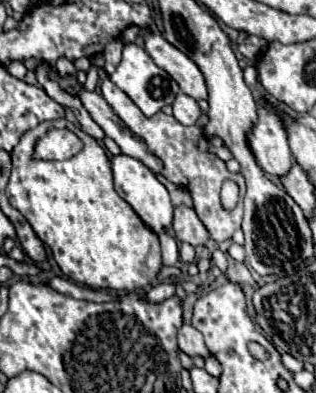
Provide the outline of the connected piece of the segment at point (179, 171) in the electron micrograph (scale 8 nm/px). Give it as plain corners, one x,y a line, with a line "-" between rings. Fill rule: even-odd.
115,41
115,43
109,43
102,52
105,59
104,71
106,77
103,79
103,85
101,85
101,93
105,97
105,101
115,109
115,113
125,121
125,125
139,137
143,137
143,141
147,143
149,151
155,153
165,169
163,169
163,177
169,179
171,183
179,185
179,187
185,187
189,189
191,197
193,197
193,203
195,203
195,213
199,215
199,219
205,223
205,227
211,231
211,237
215,241
227,241
231,239
231,235
241,227
241,217
243,217
243,197
246,193
245,179
241,173
229,173
227,167
225,167
225,161
221,161
215,153
209,151
209,141
207,137
203,135
203,127
205,127
205,115
199,119
197,125
181,125
173,115
165,115
165,113
155,113
153,117
145,117
139,107
121,91
117,89
111,81
109,81
109,75
111,75
119,61
121,61
121,51
123,51
123,43
121,41
-
223,181
235,181
239,185
239,203
237,207
229,213
221,207
221,201
219,201
219,191
221,191
221,185

